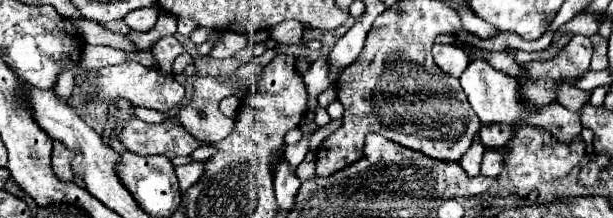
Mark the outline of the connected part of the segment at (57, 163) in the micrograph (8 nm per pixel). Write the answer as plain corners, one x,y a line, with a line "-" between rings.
61,142
53,144
53,156
51,156
51,164
53,164
53,172
61,182
71,182
73,180
73,172
69,168
69,162
73,158
73,152
67,150

